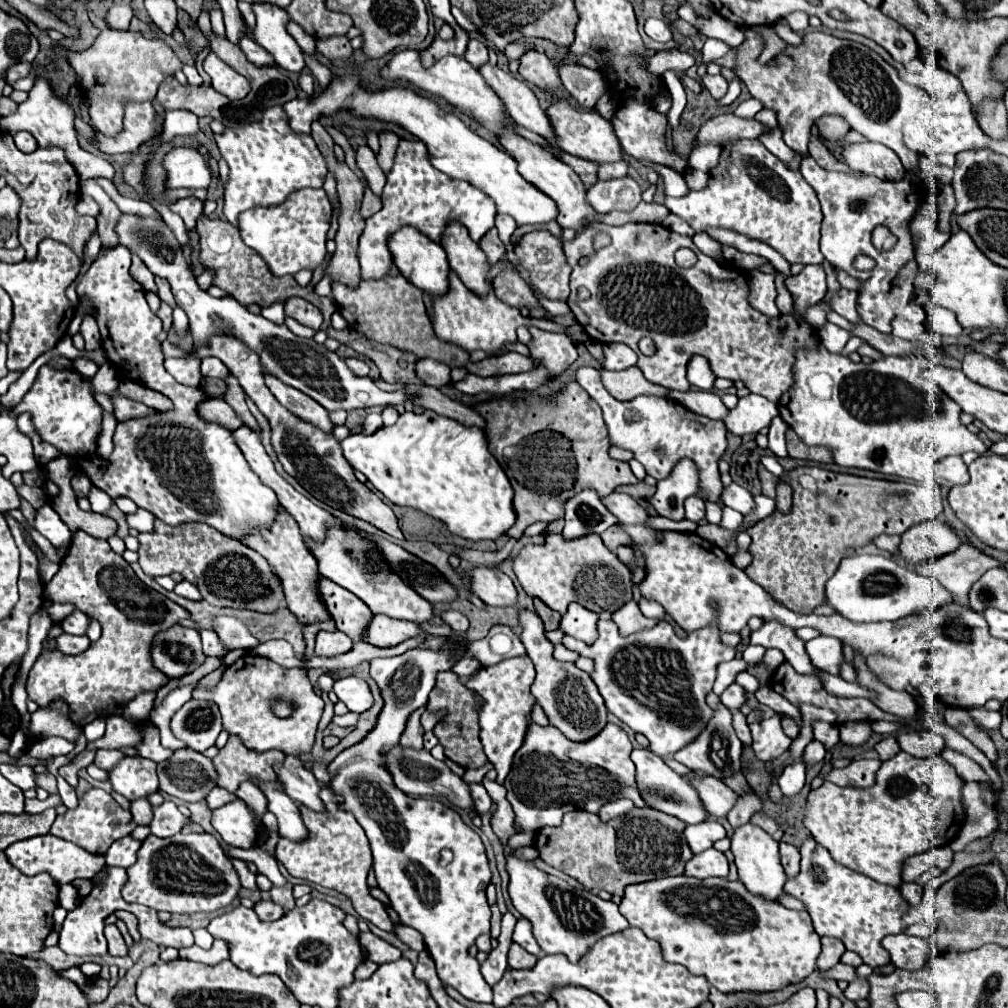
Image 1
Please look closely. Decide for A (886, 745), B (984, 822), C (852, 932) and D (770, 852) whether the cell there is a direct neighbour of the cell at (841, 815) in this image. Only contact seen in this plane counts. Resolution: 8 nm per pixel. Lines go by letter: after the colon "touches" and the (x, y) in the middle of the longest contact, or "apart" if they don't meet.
A: touches (891, 756)
B: touches (964, 812)
C: touches (851, 868)
D: apart

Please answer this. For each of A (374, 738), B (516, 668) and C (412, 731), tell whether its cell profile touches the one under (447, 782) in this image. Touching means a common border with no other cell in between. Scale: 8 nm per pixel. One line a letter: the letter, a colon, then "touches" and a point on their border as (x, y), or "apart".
A: touches (405, 792)
B: apart
C: touches (410, 747)

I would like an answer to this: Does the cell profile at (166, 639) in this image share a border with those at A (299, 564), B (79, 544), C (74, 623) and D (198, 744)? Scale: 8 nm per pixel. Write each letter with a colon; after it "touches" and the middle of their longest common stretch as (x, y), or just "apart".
A: apart
B: touches (151, 648)
C: apart
D: apart

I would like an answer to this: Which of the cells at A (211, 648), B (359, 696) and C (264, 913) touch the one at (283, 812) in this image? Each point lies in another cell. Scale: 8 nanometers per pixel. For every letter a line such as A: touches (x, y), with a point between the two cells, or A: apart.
A: apart
B: apart
C: apart

